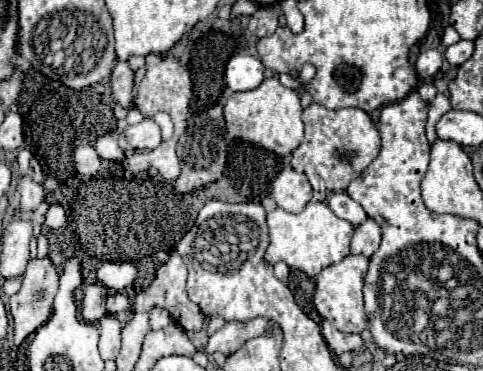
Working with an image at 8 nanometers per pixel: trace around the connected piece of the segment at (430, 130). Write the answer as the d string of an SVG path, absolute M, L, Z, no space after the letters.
M439 93L439 95L433 99L431 107L429 107L429 119L427 119L427 139L429 139L429 143L431 143L431 145L437 141L435 123L437 123L437 121L439 121L439 119L449 111L449 109L451 109L451 103L449 103L447 95Z

